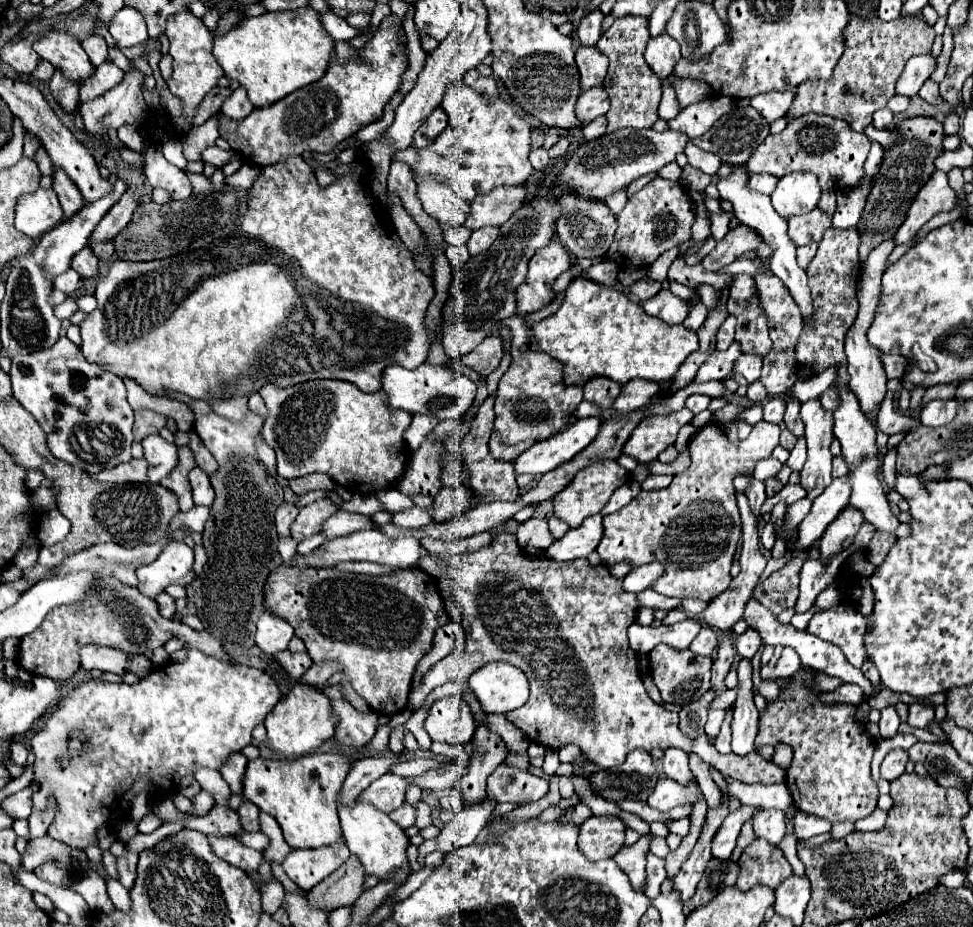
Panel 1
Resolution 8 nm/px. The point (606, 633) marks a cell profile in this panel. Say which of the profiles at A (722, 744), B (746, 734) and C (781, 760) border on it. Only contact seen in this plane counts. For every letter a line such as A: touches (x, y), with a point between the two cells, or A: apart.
A: touches (721, 752)
B: touches (742, 754)
C: touches (777, 765)

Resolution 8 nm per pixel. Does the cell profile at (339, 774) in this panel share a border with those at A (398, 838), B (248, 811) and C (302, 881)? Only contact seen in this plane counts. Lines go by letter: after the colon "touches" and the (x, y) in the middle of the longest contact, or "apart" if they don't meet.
A: touches (338, 817)
B: touches (253, 803)
C: touches (317, 848)

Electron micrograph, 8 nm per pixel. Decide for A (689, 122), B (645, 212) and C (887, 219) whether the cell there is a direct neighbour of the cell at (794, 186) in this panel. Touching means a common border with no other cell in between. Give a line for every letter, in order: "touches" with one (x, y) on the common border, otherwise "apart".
A: apart
B: apart
C: apart

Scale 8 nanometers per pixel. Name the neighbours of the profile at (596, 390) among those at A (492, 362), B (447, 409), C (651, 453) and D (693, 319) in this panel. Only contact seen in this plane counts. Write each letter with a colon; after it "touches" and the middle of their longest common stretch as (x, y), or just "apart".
A: apart
B: apart
C: apart
D: apart

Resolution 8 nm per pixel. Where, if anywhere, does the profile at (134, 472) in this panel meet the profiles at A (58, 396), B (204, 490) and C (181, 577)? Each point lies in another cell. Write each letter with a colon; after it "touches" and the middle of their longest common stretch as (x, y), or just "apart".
A: touches (112, 467)
B: apart
C: apart

